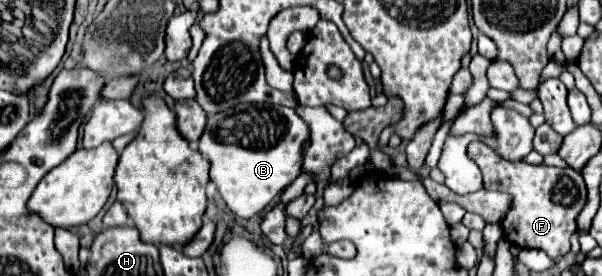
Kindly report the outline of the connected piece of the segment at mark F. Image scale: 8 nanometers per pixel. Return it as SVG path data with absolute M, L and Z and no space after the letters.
M474 141L468 145L468 157L480 167L484 175L484 189L504 191L512 197L512 209L504 217L502 231L504 237L522 249L542 249L550 259L562 257L570 251L570 235L576 231L576 217L586 203L586 185L578 171L566 167L530 165L526 161L502 159L494 149L484 145L484 141Z

